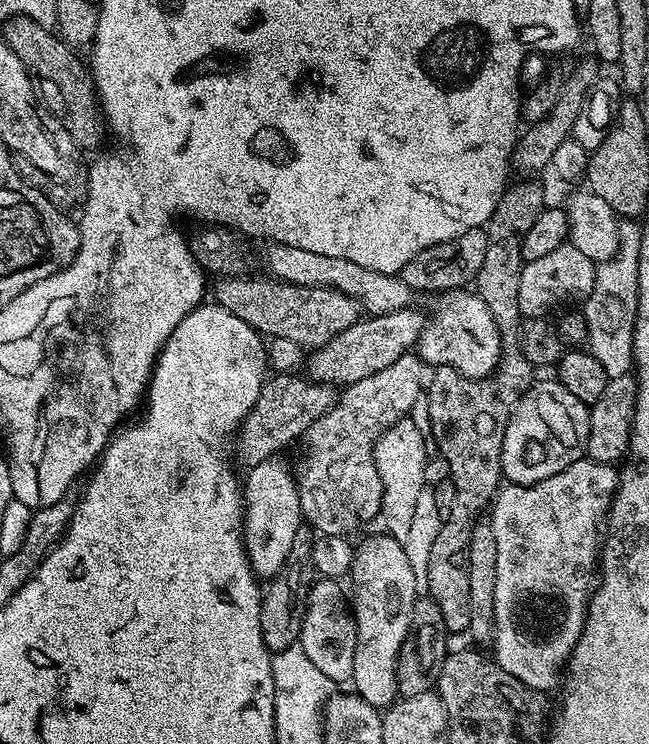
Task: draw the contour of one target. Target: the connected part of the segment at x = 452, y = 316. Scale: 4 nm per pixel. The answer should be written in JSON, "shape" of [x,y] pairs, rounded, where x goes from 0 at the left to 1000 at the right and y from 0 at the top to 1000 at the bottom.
{"shape":[[[727,390],[686,392],[676,399],[676,403],[678,415],[663,425],[647,450],[644,477],[649,485],[659,492],[686,489],[727,511],[743,511],[747,505],[758,504],[764,497],[764,488],[770,485],[770,450],[767,438],[761,438],[761,422],[749,417],[749,406],[743,406],[743,401]]]}

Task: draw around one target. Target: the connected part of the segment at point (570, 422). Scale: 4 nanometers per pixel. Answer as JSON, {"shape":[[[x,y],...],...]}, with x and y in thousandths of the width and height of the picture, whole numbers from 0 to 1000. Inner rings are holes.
{"shape":[[[846,508],[826,515],[795,539],[773,589],[775,644],[786,651],[827,651],[878,626],[886,618],[901,617],[909,583],[908,544],[891,540],[878,524],[872,524],[855,509]]]}

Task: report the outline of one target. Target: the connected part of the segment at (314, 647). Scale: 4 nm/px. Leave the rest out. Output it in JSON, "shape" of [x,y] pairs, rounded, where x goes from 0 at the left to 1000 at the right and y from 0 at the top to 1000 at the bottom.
{"shape":[[[493,777],[476,789],[475,793],[475,819],[471,820],[471,831],[465,836],[465,847],[462,848],[462,871],[471,874],[471,880],[478,884],[478,890],[484,890],[484,895],[490,895],[490,901],[496,901],[496,906],[502,906],[502,911],[512,914],[513,921],[530,922],[538,918],[545,906],[545,874],[549,872],[549,831],[539,821],[538,808],[524,797],[524,790],[516,778]]]}

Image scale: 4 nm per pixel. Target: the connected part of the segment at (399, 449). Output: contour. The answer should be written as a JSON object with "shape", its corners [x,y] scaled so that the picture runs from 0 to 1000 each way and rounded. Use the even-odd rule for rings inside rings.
{"shape":[[[622,560],[599,574],[578,597],[578,626],[590,653],[586,696],[592,699],[593,716],[616,730],[626,726],[627,715],[633,711],[633,698],[638,696],[639,676],[656,656],[656,594],[649,578],[633,565],[633,560]]]}

